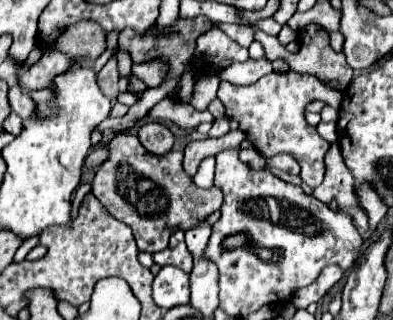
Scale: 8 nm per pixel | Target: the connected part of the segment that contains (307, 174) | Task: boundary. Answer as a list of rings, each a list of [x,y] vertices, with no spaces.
[[[287,71],[265,75],[249,87],[237,87],[221,81],[217,97],[225,105],[225,115],[241,123],[241,131],[253,137],[255,145],[265,153],[265,157],[271,157],[275,153],[291,153],[301,165],[301,179],[309,187],[321,185],[325,173],[325,155],[331,143],[325,141],[315,127],[307,125],[303,113],[305,105],[313,100],[328,100],[328,105],[339,109],[343,100],[341,91],[329,89],[317,77]]]

